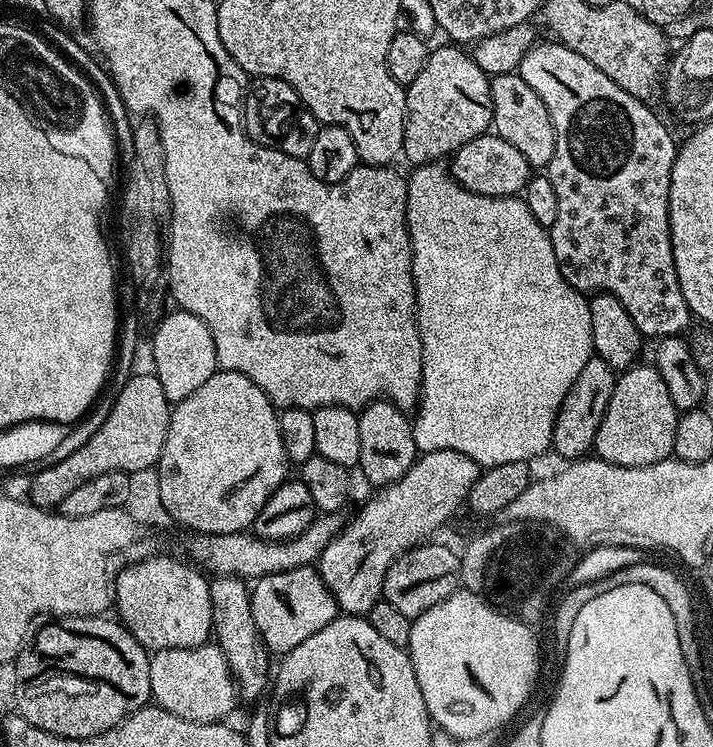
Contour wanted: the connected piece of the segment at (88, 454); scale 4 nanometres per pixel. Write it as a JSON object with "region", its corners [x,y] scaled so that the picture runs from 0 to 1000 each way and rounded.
{"region":[[[217,501],[181,503],[180,513],[161,526],[154,554],[149,554],[149,565],[143,565],[137,581],[132,581],[126,592],[109,597],[98,613],[87,613],[87,618],[76,618],[76,624],[52,625],[39,648],[38,668],[55,680],[79,683],[87,667],[94,667],[107,652],[126,645],[126,640],[137,640],[137,635],[192,635],[206,627],[208,631],[217,628],[233,592],[237,556],[238,537]]]}

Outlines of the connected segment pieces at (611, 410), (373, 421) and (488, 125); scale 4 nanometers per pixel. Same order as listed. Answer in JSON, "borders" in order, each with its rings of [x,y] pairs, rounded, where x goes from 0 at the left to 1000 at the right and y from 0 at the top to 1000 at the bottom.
{"borders":[[[[893,485],[865,502],[861,527],[856,527],[856,544],[850,544],[833,596],[835,609],[840,614],[879,627],[912,624],[917,618],[938,614],[945,597],[945,576],[954,564],[954,552],[945,533],[940,533],[940,522],[934,522],[934,511],[928,511],[928,501],[913,486],[903,486]]],[[[525,535],[512,546],[504,548],[502,577],[505,588],[505,620],[502,632],[506,632],[519,647],[527,648],[529,655],[540,653],[544,648],[558,645],[575,629],[575,624],[586,609],[578,562],[568,548],[553,544],[544,535]]],[[[607,63],[586,104],[569,115],[564,209],[578,222],[621,216],[690,171],[687,103],[649,63],[628,63]]]]}

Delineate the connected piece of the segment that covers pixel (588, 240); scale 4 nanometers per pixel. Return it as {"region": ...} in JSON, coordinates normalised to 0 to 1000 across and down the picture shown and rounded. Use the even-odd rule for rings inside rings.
{"region":[[[753,56],[732,78],[727,99],[766,137],[766,147],[771,147],[771,163],[777,163],[777,179],[780,181],[780,194],[777,195],[777,212],[771,212],[766,233],[771,244],[777,244],[777,260],[783,260],[783,292],[777,292],[771,307],[774,328],[777,329],[777,345],[783,345],[783,361],[805,388],[820,394],[835,394],[839,391],[854,391],[878,410],[878,420],[889,426],[889,436],[895,436],[898,448],[905,452],[930,452],[934,450],[951,450],[964,446],[965,432],[972,432],[971,418],[962,410],[957,399],[957,383],[951,383],[951,367],[945,356],[945,335],[942,333],[942,315],[940,313],[940,286],[937,285],[937,266],[940,265],[940,244],[942,242],[942,224],[951,197],[950,189],[942,189],[942,182],[937,178],[937,171],[909,146],[907,138],[892,134],[867,110],[850,104],[839,88],[822,83],[816,72],[805,72],[794,60],[784,56],[762,59]]]}

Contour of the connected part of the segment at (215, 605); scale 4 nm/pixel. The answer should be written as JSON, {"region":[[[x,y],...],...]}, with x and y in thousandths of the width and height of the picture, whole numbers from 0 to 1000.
{"region":[[[297,771],[292,779],[297,839],[302,861],[307,862],[325,905],[331,909],[338,938],[359,937],[376,916],[376,882],[379,874],[362,838],[356,838],[356,817],[349,783],[334,771]]]}

